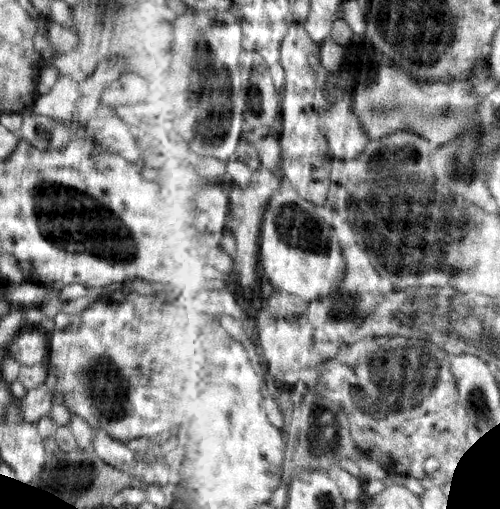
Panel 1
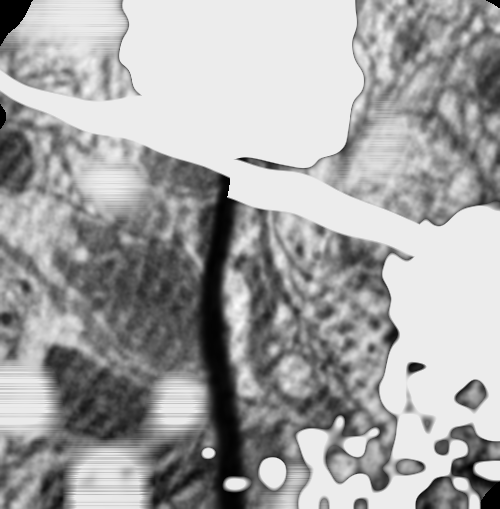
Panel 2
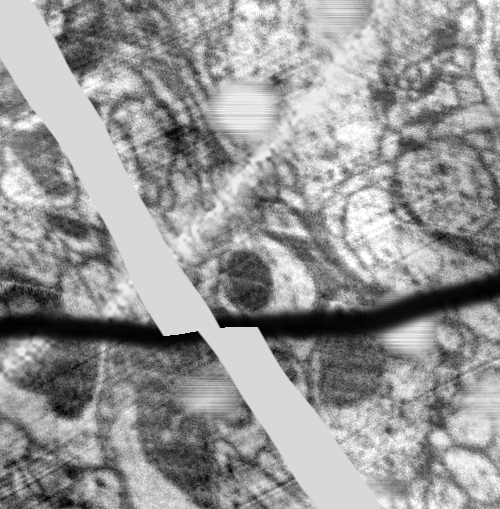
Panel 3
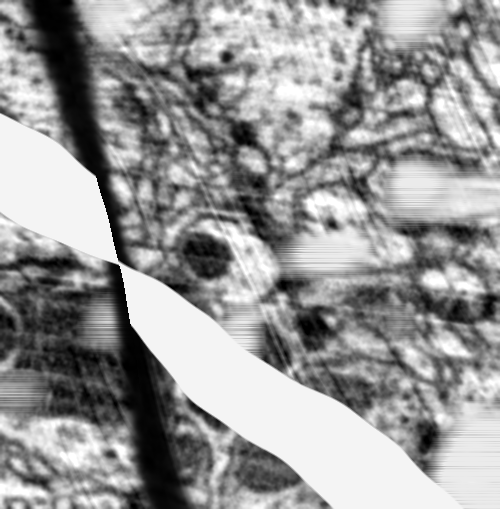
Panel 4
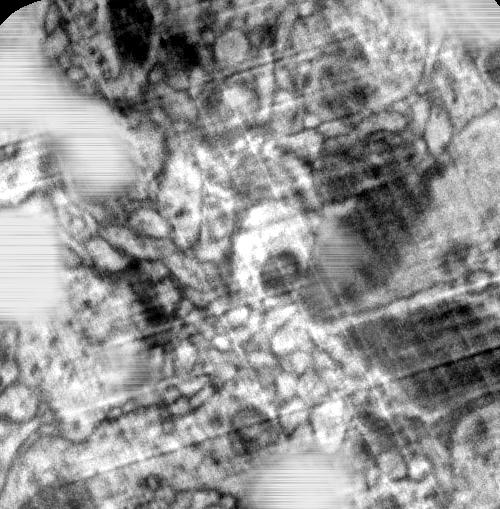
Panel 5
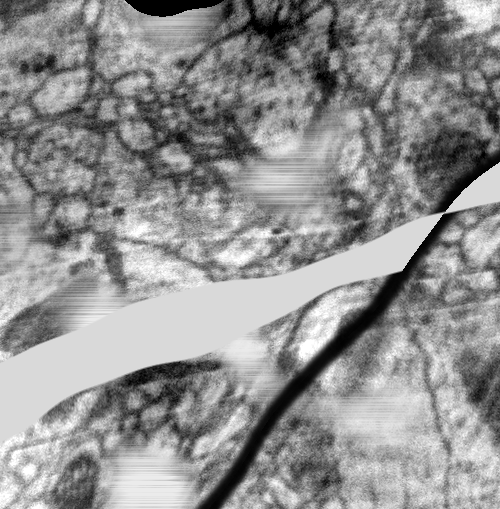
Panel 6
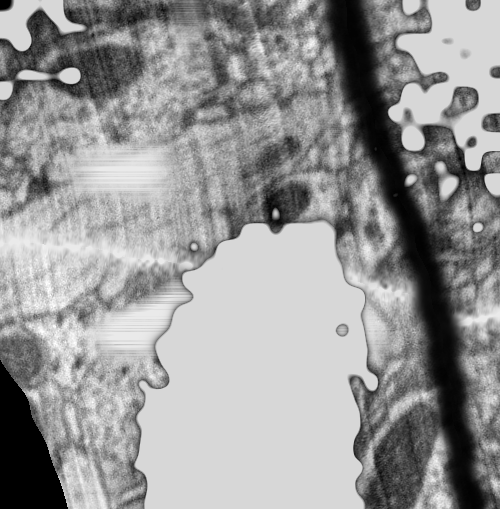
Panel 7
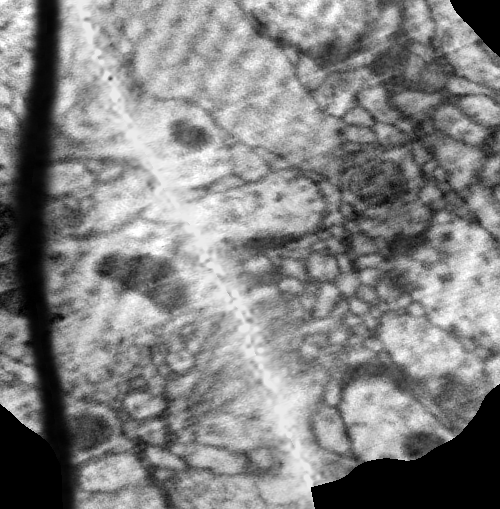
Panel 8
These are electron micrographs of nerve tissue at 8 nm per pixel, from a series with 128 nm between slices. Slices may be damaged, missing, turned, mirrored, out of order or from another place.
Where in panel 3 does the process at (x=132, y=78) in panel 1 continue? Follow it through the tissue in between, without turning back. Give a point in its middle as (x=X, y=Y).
(x=180, y=111)

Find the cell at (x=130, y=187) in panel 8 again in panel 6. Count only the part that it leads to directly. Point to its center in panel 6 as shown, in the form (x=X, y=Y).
(x=149, y=274)

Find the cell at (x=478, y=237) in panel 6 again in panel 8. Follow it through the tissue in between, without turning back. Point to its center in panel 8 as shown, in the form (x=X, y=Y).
(x=451, y=121)

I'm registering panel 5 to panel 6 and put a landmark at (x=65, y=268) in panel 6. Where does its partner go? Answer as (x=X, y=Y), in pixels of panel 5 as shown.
(x=101, y=72)

